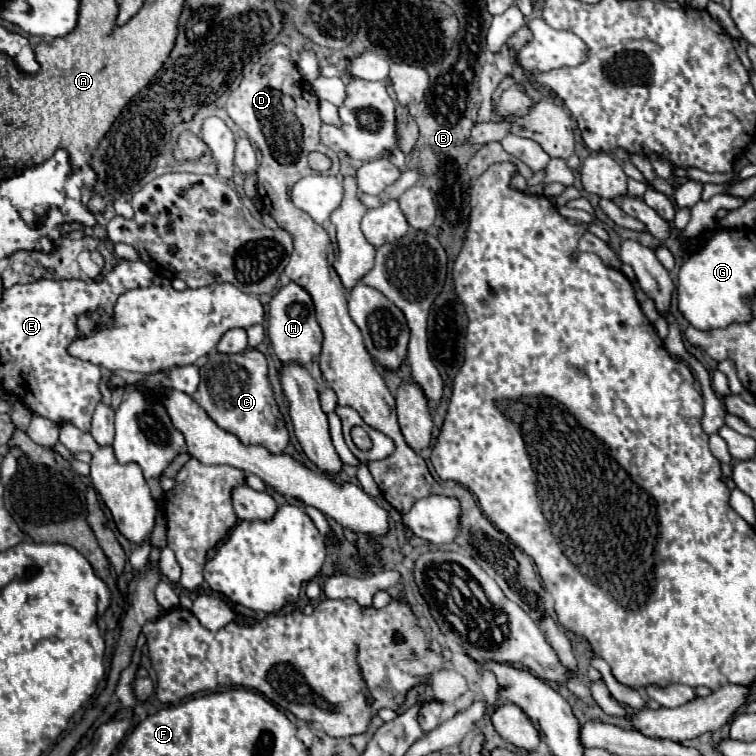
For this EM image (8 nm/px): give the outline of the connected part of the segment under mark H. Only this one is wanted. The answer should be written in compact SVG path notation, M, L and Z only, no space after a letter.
M295 282L283 286L269 304L269 338L279 362L297 362L307 364L315 354L321 352L321 328L315 318L315 308L311 296Z

